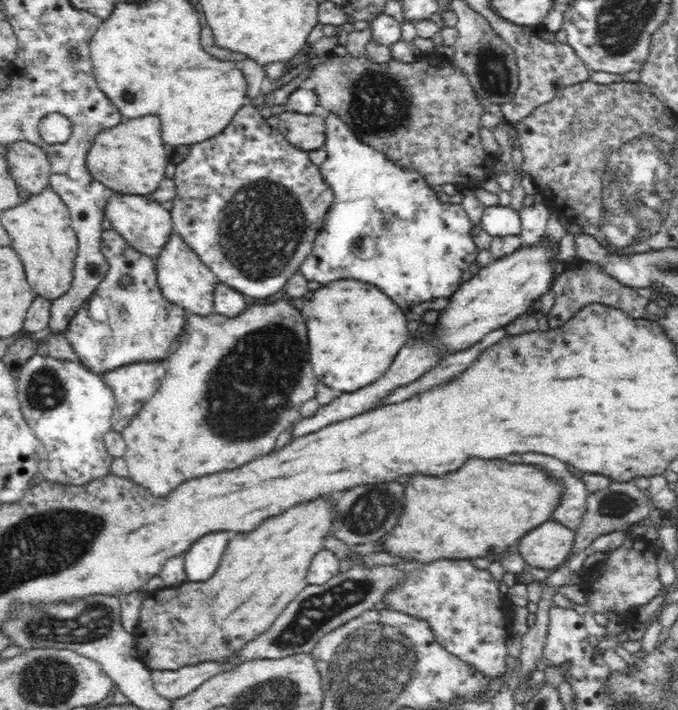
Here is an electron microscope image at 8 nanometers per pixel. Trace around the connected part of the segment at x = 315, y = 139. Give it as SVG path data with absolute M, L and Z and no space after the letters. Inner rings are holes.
M287 109L278 115L277 130L302 151L310 153L325 146L325 119Z

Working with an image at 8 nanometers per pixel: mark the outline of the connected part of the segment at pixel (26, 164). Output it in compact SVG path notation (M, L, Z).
M15 141L6 147L6 161L15 183L28 193L40 193L49 184L51 165L45 150L29 141Z

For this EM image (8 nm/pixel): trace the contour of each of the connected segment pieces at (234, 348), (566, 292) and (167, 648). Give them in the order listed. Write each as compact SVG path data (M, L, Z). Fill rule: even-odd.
M278 300L278 302L266 304L266 306L248 306L248 308L246 308L246 310L244 310L242 314L239 313L236 318L220 315L216 312L208 316L188 314L185 318L183 332L175 337L174 344L171 344L170 354L168 354L166 358L166 365L170 366L170 368L166 370L166 376L162 378L162 384L160 384L160 388L158 388L158 390L154 393L154 396L150 398L151 400L148 400L148 402L146 402L145 407L140 412L138 412L136 416L134 416L134 418L130 421L130 424L121 432L121 435L122 437L124 437L124 441L126 441L127 446L123 459L126 461L129 470L128 478L130 478L136 484L139 484L140 486L148 489L148 491L150 491L150 494L156 495L157 497L163 497L166 496L169 492L172 492L176 487L180 487L181 484L184 484L186 482L186 480L197 479L200 478L200 476L216 475L224 471L234 470L235 468L238 468L243 464L249 463L251 460L257 459L260 456L264 456L272 452L278 436L280 436L280 434L282 434L284 430L288 430L293 426L293 424L301 417L302 406L306 402L308 402L308 400L315 398L316 386L318 386L318 378L316 378L316 374L314 374L314 370L312 370L312 364L310 364L310 356L308 356L308 354L310 354L310 350L308 350L306 346L308 346L308 332L306 332L306 322L304 322L304 318L302 318L300 310L296 310L296 308L294 308L294 306L292 306L292 304L288 302L288 300Z
M575 258L567 264L565 271L553 283L555 302L547 313L547 321L550 327L562 327L563 324L574 317L578 309L592 303L600 303L620 309L635 319L644 319L648 314L646 306L650 301L657 286L649 287L630 287L618 282L614 277L609 276L608 272L596 262L587 262Z
M316 498L310 503L302 503L296 507L289 508L286 512L281 515L270 517L269 519L263 520L254 530L245 533L235 533L230 539L228 550L222 557L220 566L217 571L214 572L212 578L202 581L201 583L191 583L186 580L177 587L167 587L158 589L149 595L142 601L142 607L140 609L140 615L138 618L138 625L134 632L131 634L134 636L135 649L138 652L137 658L143 662L143 664L152 671L166 671L166 670L177 670L183 667L195 667L198 664L203 663L219 663L224 665L226 663L232 663L234 659L237 659L241 655L241 652L245 648L253 643L258 636L269 631L270 626L285 612L286 608L289 607L290 601L293 601L298 593L306 588L306 576L310 568L311 560L314 555L325 548L325 536L331 532L331 524L335 517L335 510L333 507L333 500L335 498Z

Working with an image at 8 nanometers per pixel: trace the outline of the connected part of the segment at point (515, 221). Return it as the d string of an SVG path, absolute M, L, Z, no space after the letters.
M509 206L486 207L480 225L492 237L516 236L521 231L521 218Z

